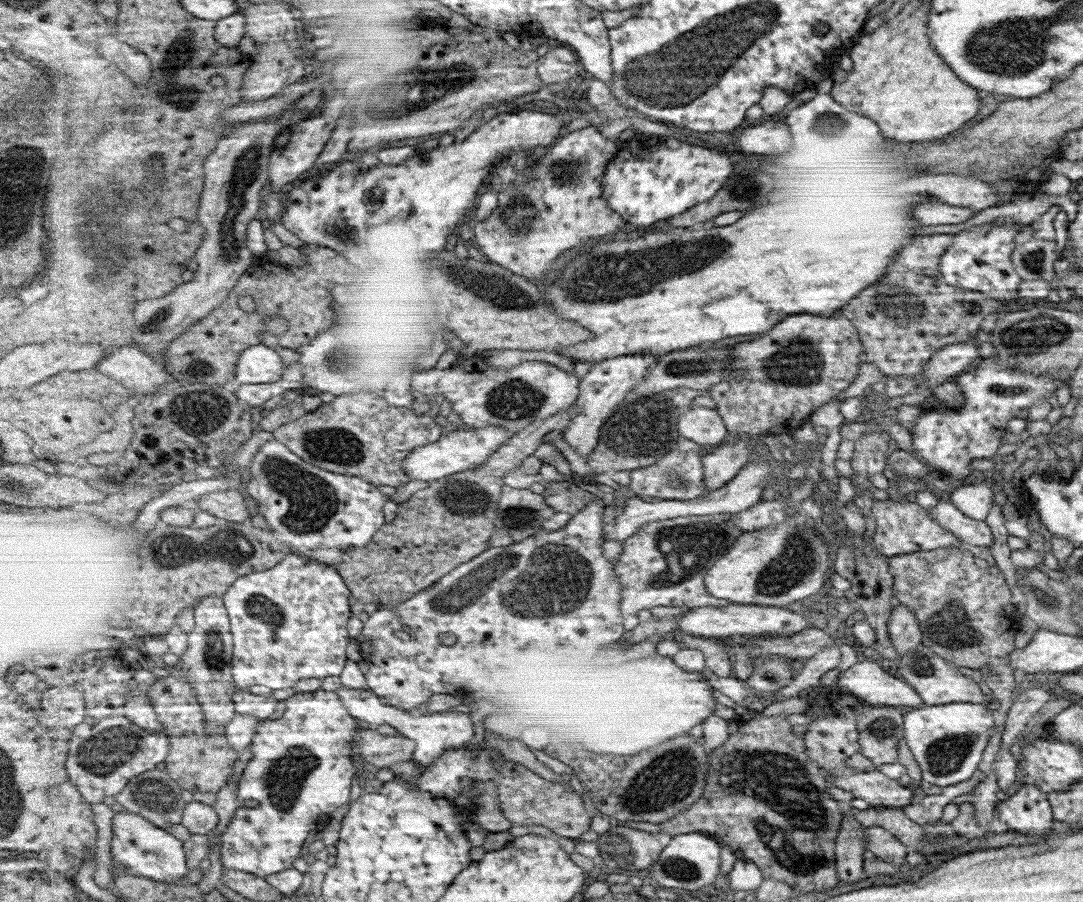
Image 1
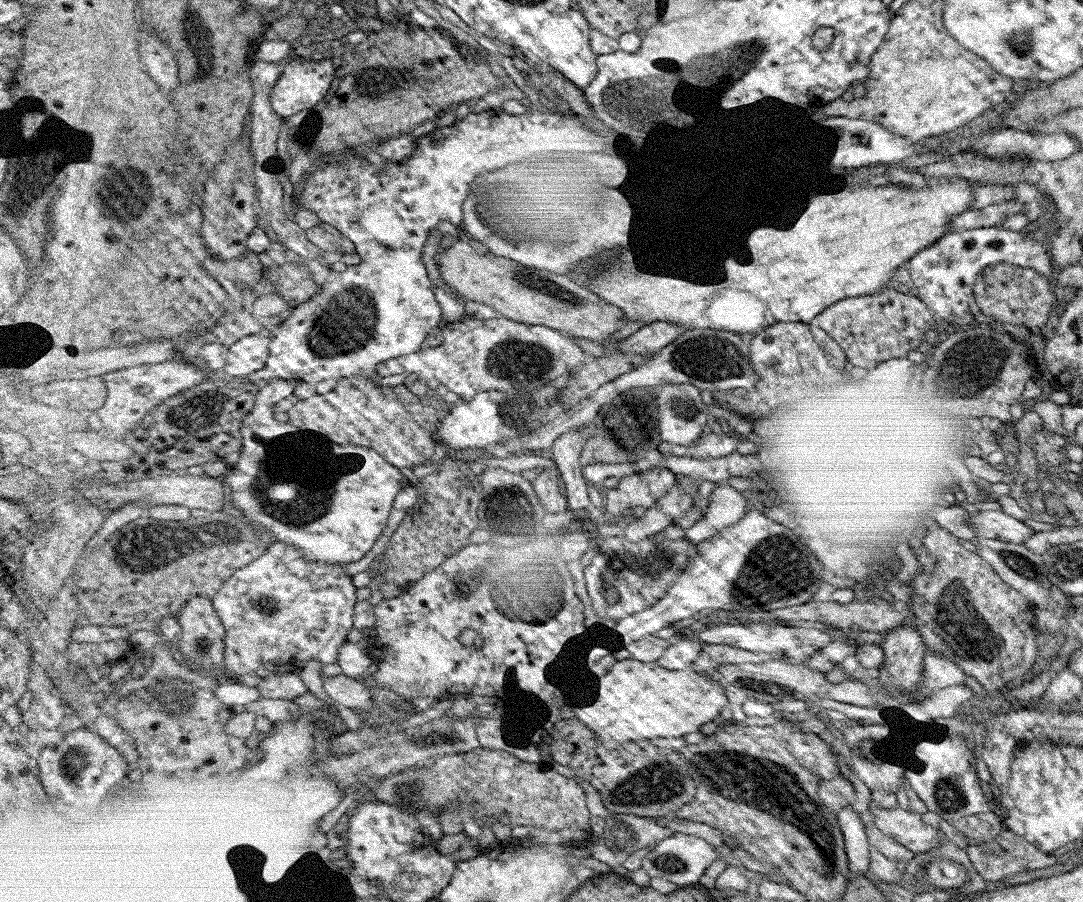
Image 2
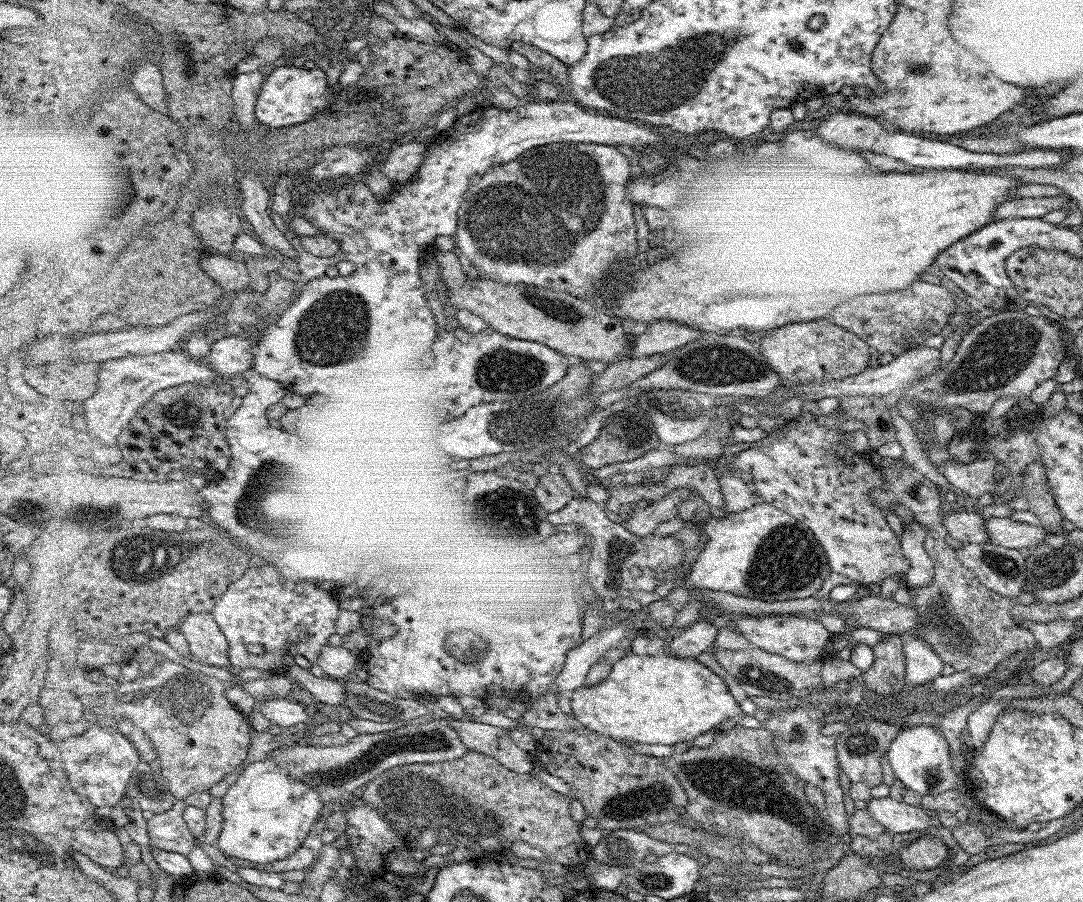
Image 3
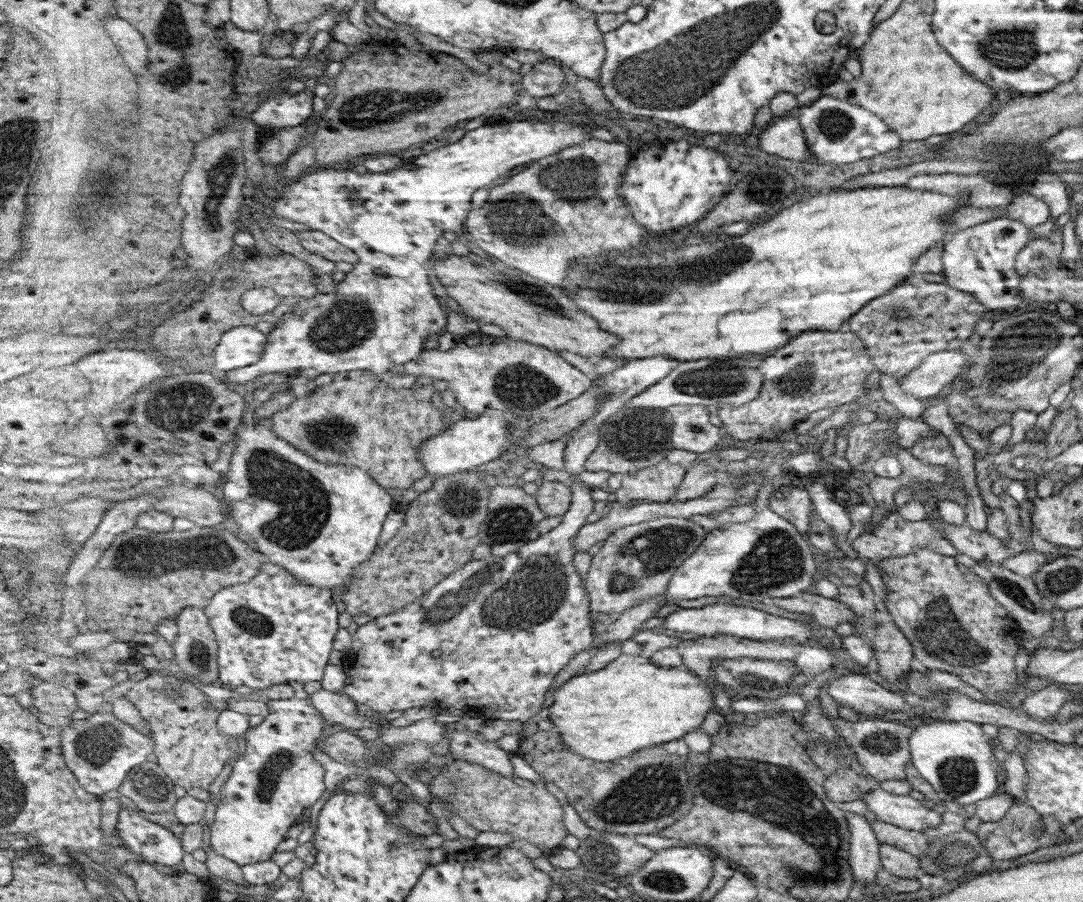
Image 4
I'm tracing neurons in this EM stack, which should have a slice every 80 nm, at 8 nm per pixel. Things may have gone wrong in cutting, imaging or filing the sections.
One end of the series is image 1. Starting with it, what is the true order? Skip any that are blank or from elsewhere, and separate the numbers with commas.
1, 4, 2, 3

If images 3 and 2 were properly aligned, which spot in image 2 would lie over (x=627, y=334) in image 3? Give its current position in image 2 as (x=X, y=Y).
(x=633, y=322)

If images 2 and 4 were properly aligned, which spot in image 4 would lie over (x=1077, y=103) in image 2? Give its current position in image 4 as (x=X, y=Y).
(x=1071, y=109)

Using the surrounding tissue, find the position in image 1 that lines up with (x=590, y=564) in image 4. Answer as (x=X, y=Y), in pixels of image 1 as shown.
(x=611, y=559)

